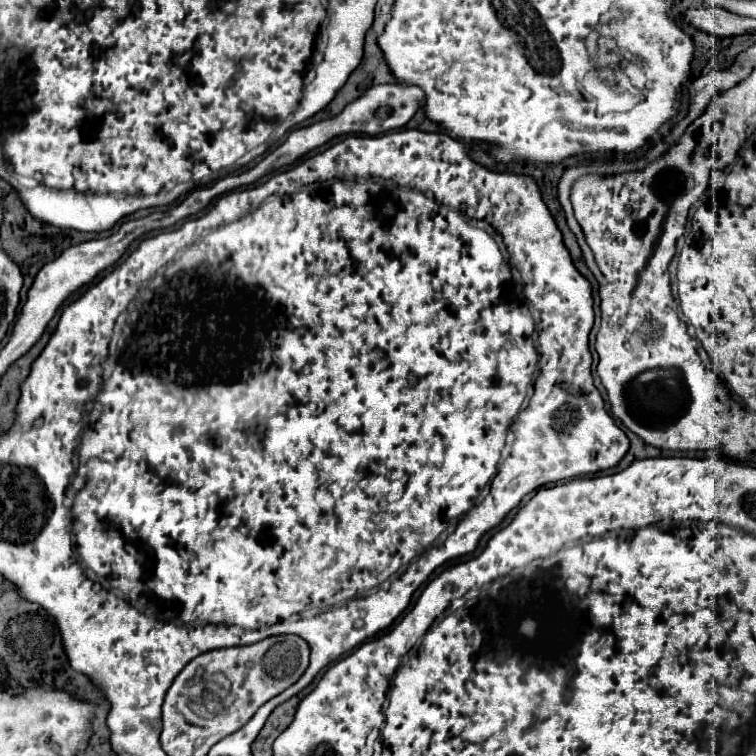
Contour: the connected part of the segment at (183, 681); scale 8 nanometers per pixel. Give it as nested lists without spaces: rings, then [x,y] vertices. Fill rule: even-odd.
[[[277,635],[247,647],[229,647],[201,653],[201,657],[193,659],[193,663],[189,663],[189,667],[177,675],[169,691],[185,691],[185,715],[205,715],[209,739],[221,741],[233,731],[239,731],[261,705],[291,687],[305,673],[309,665],[309,653],[311,649],[307,641],[297,635]],[[215,671],[223,673],[231,681],[231,693],[227,693],[229,697],[225,697],[221,703],[207,703],[207,699],[197,699],[201,681],[205,681],[205,677],[213,675]],[[189,681],[195,681],[195,685],[189,685]]]

